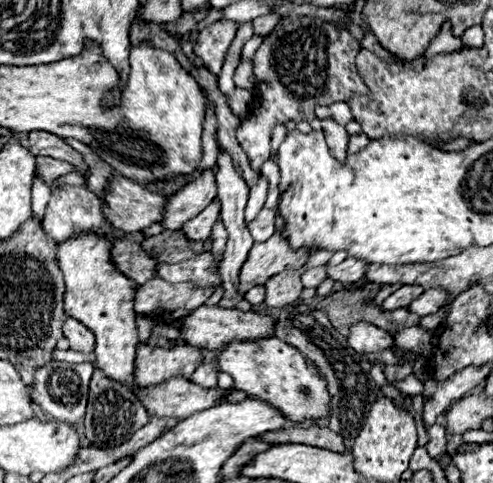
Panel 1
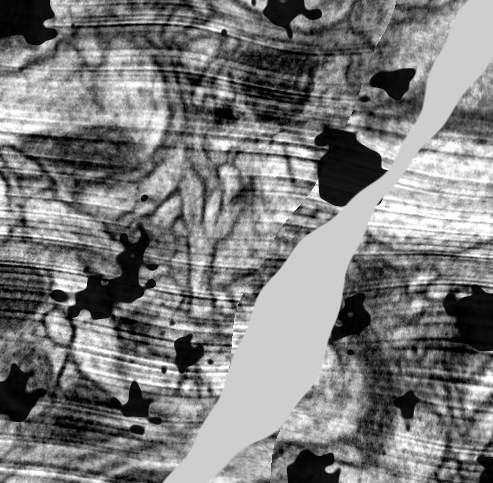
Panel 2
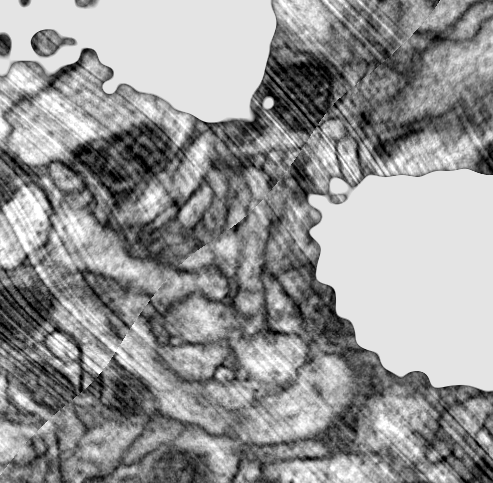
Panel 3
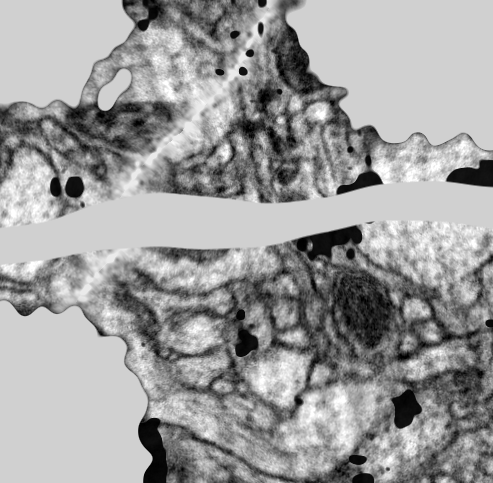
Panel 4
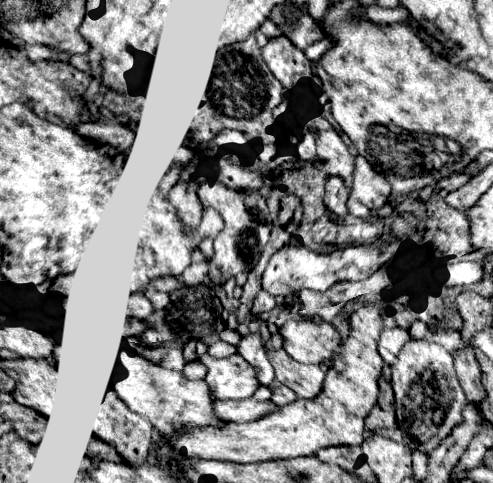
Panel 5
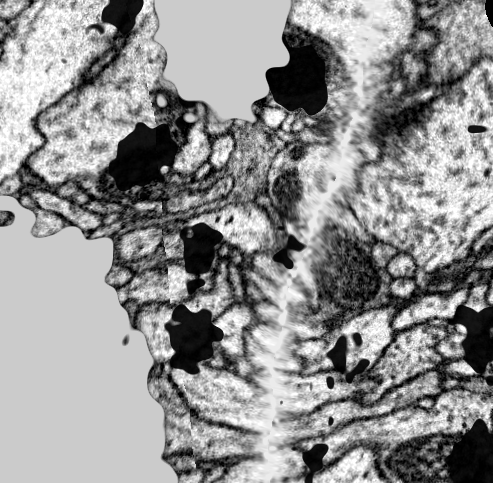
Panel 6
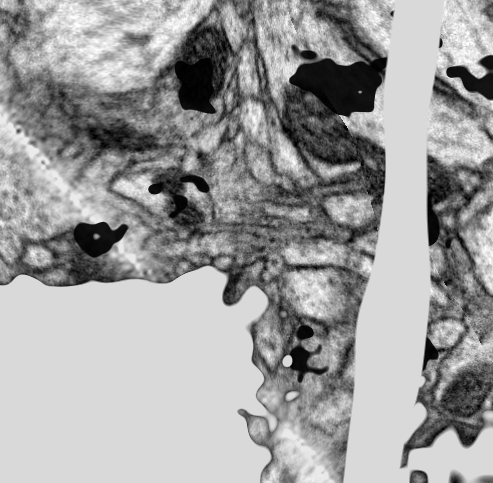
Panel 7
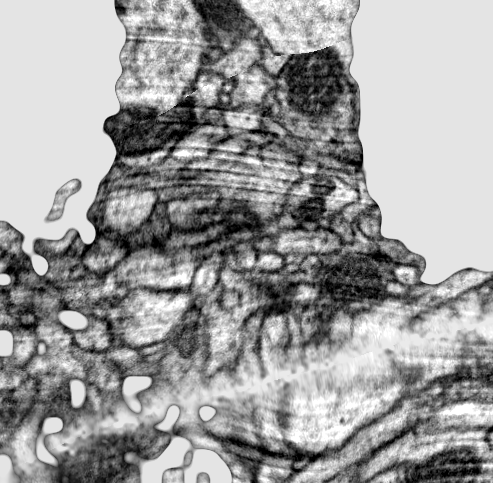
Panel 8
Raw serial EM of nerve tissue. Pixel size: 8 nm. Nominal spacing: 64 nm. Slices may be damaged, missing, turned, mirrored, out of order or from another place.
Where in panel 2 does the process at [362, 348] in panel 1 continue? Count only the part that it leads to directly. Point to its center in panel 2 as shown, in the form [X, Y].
[400, 336]

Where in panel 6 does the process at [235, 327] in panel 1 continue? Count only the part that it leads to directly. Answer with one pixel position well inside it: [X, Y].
[155, 334]

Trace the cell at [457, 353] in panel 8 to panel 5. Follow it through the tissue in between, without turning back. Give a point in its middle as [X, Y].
[42, 387]

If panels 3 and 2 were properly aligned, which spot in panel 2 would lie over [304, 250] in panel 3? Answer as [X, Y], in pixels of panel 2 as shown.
[247, 261]

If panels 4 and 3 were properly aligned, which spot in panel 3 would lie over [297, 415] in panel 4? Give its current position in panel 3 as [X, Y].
[299, 381]

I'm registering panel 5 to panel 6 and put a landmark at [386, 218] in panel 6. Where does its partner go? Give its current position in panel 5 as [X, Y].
[150, 257]

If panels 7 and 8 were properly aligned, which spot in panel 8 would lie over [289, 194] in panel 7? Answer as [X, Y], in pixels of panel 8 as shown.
[187, 182]

